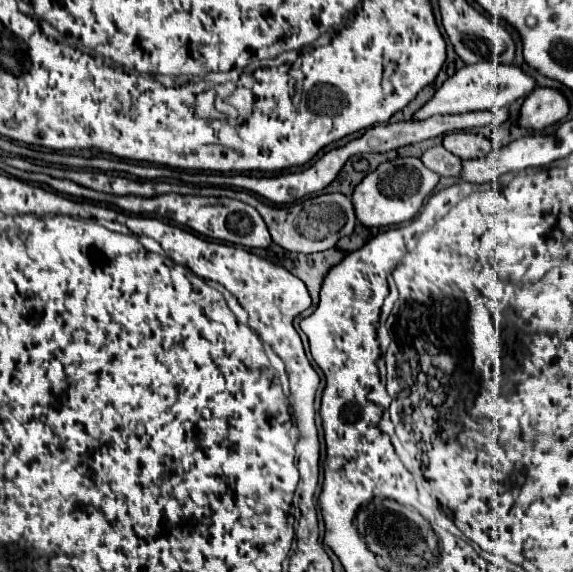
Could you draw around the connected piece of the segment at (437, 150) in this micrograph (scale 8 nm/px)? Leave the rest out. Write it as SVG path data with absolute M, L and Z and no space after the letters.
M444 146L428 148L420 158L430 170L438 172L440 176L460 176L462 172L462 160L448 152Z

